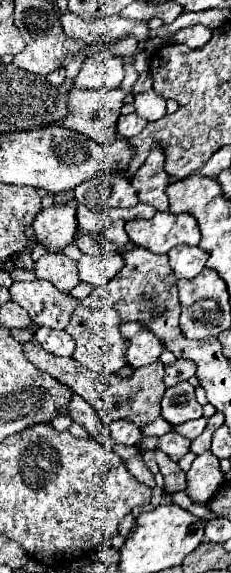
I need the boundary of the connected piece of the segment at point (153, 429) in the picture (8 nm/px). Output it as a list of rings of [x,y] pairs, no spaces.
[[[159,416],[155,422],[147,424],[147,426],[141,430],[141,434],[143,434],[143,436],[163,436],[163,434],[167,434],[167,432],[171,432],[171,430],[173,430],[173,426],[167,424],[167,422]]]

